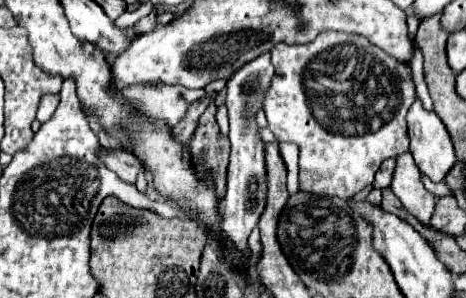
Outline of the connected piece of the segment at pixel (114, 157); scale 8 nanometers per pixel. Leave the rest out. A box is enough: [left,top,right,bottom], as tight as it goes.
[99,147,145,183]

